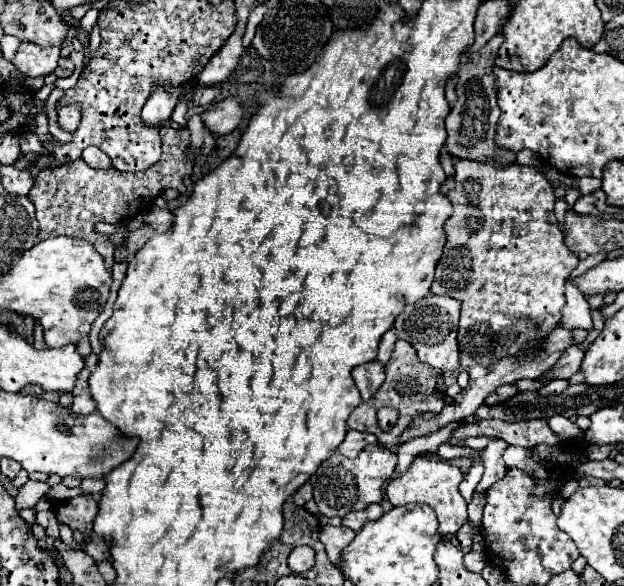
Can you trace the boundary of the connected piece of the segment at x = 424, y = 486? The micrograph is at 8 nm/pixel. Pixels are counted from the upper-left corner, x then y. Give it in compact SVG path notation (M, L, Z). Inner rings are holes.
M419 455L403 475L389 481L387 499L391 501L391 505L407 505L407 503L431 505L437 513L441 535L449 535L449 533L457 533L461 525L467 521L467 501L459 493L461 481L463 481L463 475L459 467L453 467L451 463L441 459L427 459Z

